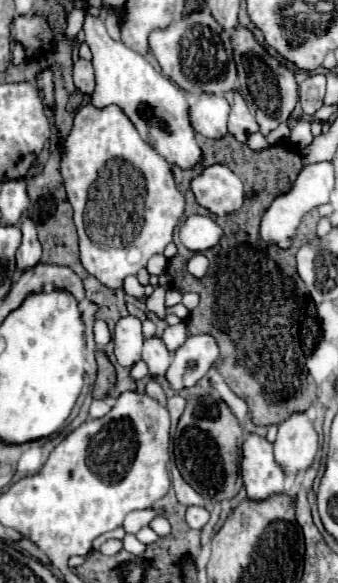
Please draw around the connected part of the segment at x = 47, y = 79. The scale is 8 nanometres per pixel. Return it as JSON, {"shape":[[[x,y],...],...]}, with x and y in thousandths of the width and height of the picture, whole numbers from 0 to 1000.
{"shape":[[[127,122],[109,129],[109,142],[127,153],[130,173],[151,189],[163,187],[163,173],[157,173],[157,122]]]}

